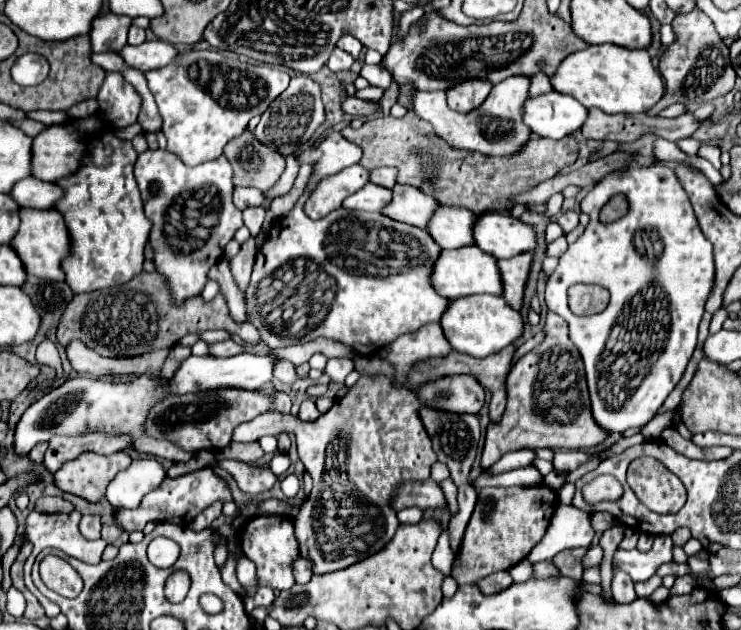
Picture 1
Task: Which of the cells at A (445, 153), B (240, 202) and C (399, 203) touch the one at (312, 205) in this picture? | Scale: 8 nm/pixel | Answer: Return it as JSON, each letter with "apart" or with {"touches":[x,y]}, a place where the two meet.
{"A":{"touches":[363,167]},"B":"apart","C":"apart"}

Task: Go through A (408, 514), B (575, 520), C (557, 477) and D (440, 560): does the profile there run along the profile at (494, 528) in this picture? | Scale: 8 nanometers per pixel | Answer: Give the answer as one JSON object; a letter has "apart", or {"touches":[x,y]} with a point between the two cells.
{"A":"apart","B":{"touches":[545,530]},"C":{"touches":[549,486]},"D":{"touches":[452,563]}}

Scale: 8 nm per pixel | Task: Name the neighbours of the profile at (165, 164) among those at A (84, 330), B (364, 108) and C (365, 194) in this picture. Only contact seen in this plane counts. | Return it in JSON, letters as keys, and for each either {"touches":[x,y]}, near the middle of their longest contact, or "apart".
{"A":{"touches":[170,293]},"B":"apart","C":"apart"}

